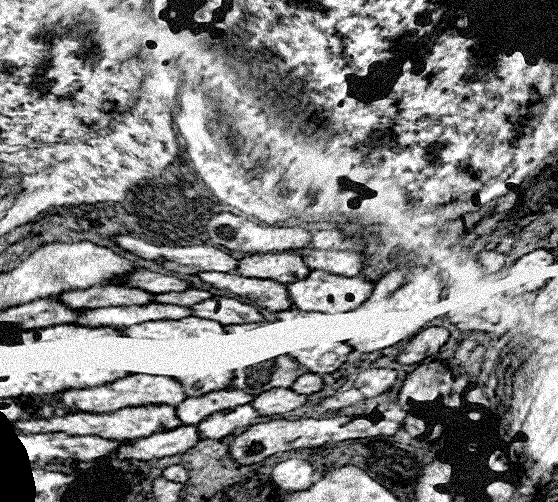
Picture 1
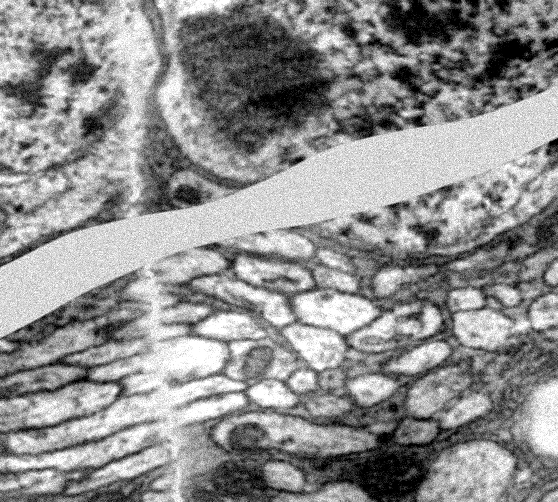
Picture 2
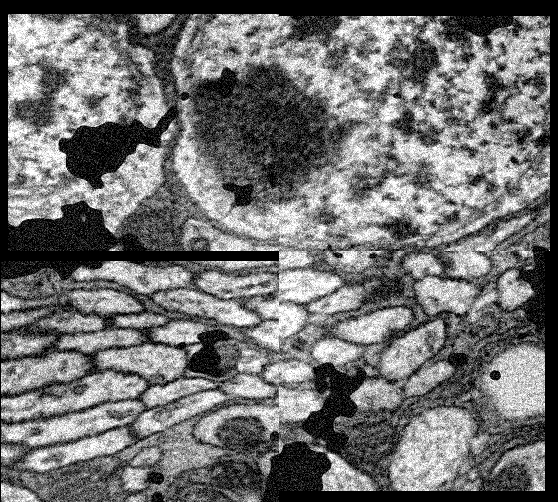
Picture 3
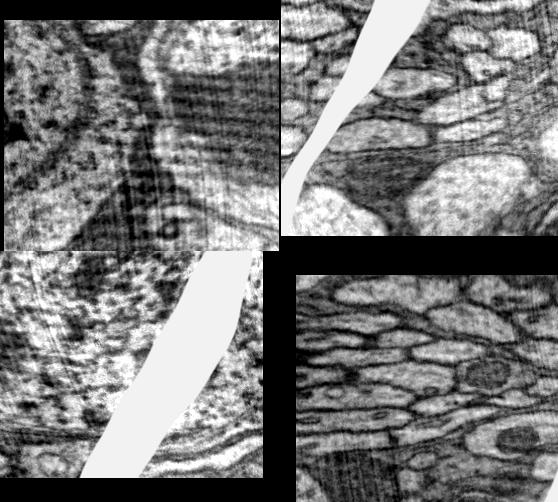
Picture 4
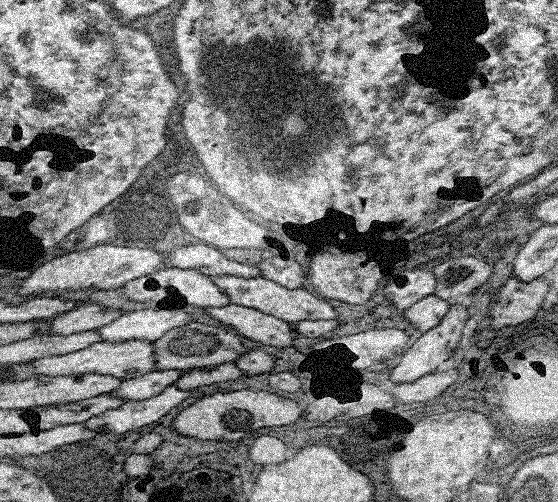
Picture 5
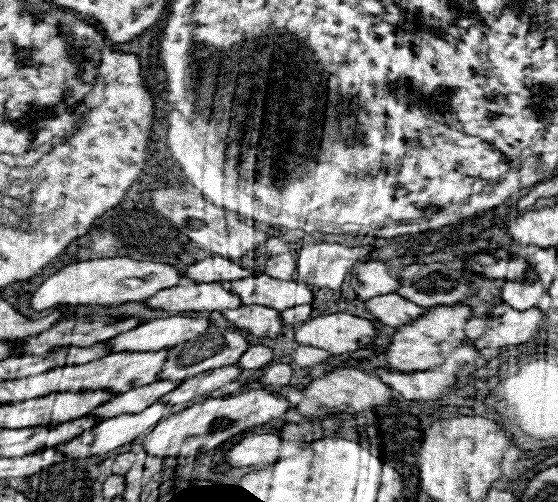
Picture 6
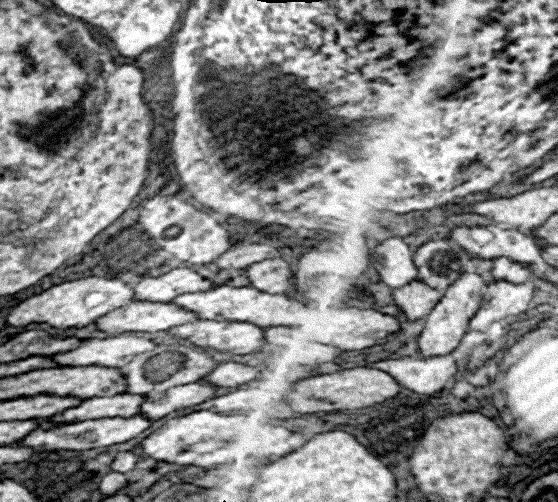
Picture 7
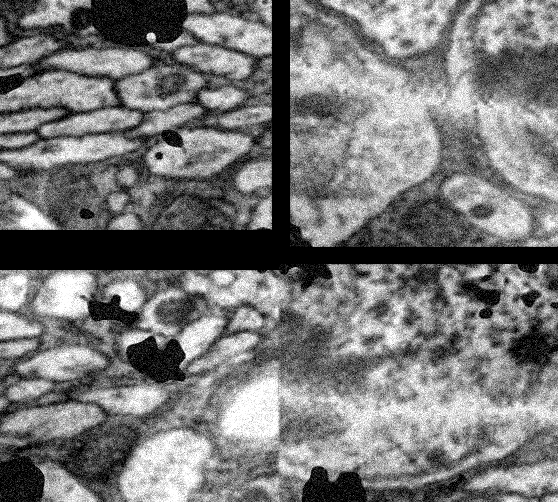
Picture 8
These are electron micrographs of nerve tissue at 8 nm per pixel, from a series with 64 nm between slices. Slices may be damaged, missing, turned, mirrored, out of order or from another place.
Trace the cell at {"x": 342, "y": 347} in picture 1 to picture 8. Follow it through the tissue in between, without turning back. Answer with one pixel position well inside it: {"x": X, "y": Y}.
{"x": 211, "y": 60}

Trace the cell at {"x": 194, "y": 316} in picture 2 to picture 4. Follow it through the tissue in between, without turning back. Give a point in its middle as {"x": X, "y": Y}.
{"x": 398, "y": 338}

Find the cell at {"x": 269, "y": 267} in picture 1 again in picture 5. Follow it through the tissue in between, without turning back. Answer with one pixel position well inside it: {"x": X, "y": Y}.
{"x": 207, "y": 260}

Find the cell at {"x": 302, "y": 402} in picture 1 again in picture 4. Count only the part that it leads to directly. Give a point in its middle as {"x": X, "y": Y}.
{"x": 514, "y": 398}

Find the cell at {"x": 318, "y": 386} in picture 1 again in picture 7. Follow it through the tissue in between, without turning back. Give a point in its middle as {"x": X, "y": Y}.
{"x": 229, "y": 374}

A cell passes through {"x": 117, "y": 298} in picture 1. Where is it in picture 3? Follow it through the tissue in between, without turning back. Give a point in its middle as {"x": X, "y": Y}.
{"x": 66, "y": 322}

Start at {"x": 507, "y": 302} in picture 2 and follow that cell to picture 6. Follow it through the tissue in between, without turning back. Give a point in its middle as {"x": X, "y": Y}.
{"x": 425, "y": 284}

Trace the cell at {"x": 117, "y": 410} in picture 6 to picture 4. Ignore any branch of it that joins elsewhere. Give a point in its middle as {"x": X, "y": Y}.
{"x": 439, "y": 403}

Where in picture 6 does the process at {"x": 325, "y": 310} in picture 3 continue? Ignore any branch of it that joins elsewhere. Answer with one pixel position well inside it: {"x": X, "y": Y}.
{"x": 290, "y": 316}

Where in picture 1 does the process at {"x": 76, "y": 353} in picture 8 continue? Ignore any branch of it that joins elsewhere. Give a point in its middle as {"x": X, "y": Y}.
{"x": 426, "y": 344}

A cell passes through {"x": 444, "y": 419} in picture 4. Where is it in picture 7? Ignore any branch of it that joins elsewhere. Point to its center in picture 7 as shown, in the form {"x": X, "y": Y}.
{"x": 83, "y": 435}

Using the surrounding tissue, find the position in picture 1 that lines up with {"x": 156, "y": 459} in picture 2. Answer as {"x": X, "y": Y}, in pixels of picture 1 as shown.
{"x": 164, "y": 447}

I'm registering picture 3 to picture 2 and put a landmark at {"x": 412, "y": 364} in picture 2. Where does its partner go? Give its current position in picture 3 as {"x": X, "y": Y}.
{"x": 385, "y": 328}

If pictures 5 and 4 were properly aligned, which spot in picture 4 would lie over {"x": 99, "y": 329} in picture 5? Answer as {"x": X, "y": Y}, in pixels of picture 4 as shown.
{"x": 396, "y": 351}

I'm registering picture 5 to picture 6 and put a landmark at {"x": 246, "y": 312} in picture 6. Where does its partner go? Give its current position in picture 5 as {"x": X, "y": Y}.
{"x": 223, "y": 312}

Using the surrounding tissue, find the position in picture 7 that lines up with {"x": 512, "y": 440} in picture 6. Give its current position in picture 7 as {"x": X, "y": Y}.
{"x": 511, "y": 446}

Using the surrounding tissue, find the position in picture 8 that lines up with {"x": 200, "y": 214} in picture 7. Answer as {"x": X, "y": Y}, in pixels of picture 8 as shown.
{"x": 515, "y": 199}

